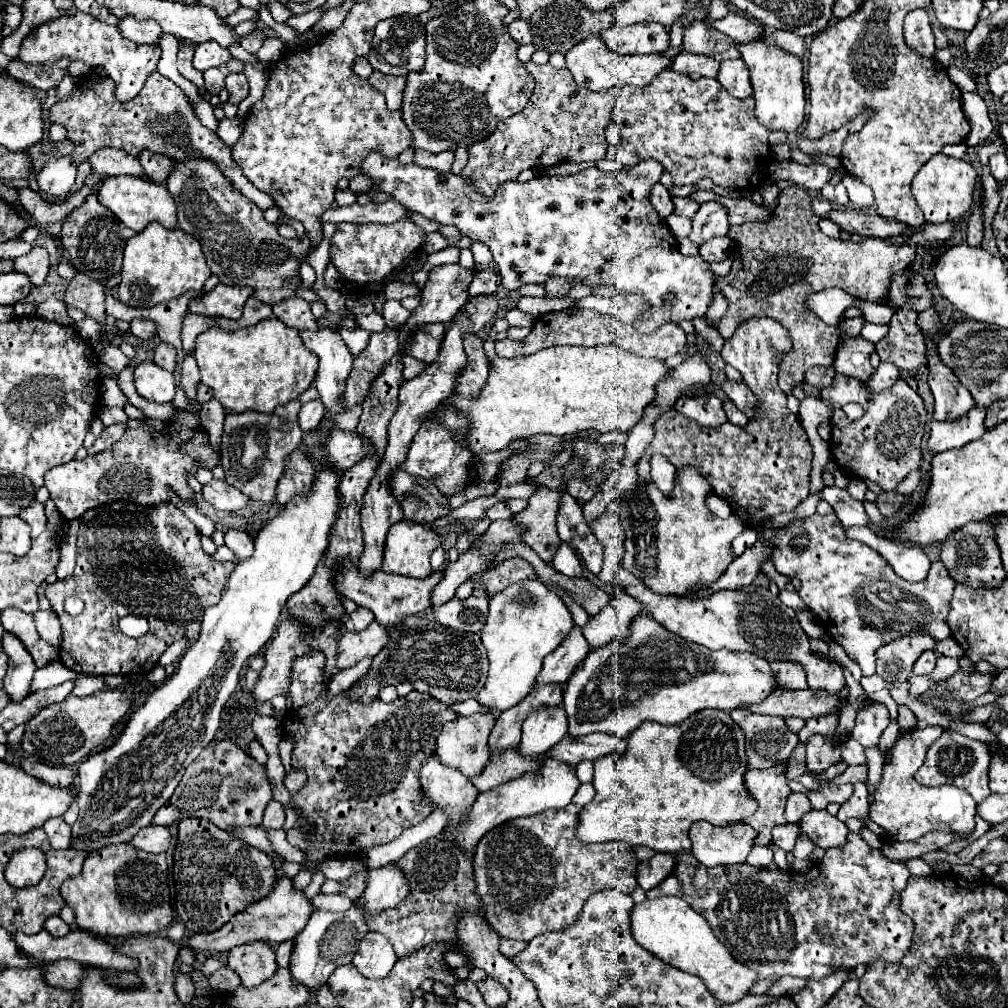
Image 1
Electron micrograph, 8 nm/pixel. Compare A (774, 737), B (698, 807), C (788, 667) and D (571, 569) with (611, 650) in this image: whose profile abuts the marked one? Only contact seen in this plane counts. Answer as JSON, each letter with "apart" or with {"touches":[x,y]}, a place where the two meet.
{"A":{"touches":[736,708]},"B":{"touches":[675,723]},"C":{"touches":[775,676]},"D":"apart"}

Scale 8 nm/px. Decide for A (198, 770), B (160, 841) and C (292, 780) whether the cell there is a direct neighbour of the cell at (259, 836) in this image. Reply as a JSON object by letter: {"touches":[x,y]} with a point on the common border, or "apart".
{"A":{"touches":[244,825]},"B":"apart","C":"apart"}

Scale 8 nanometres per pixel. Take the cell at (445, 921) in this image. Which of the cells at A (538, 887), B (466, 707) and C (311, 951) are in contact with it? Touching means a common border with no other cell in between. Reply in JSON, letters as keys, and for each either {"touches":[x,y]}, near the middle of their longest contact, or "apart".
{"A":{"touches":[475,884]},"B":"apart","C":{"touches":[401,902]}}

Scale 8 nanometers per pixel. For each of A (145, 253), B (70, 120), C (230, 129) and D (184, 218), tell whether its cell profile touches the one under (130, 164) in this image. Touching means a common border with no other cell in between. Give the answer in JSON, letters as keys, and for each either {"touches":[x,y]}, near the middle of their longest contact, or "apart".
{"A":"apart","B":{"touches":[113,147]},"C":"apart","D":"apart"}

